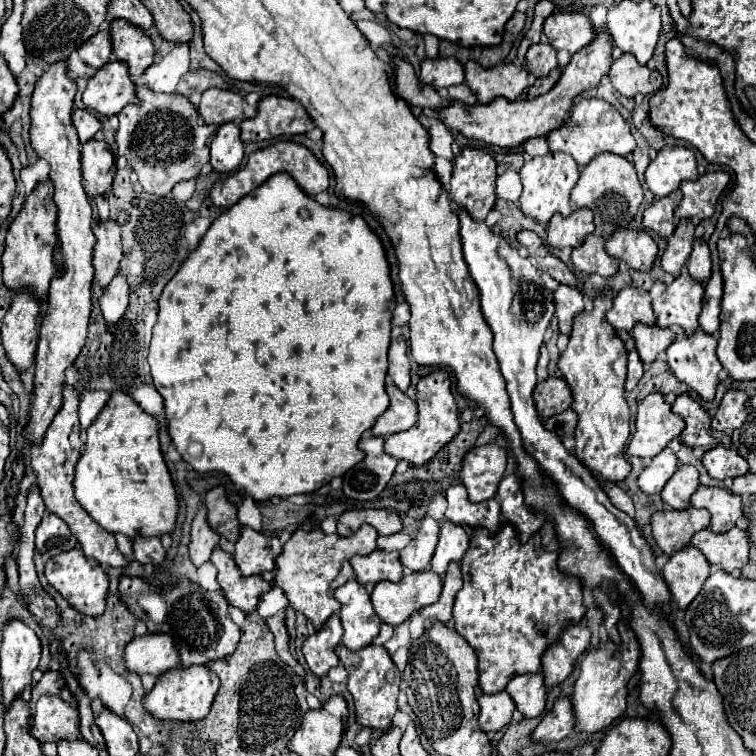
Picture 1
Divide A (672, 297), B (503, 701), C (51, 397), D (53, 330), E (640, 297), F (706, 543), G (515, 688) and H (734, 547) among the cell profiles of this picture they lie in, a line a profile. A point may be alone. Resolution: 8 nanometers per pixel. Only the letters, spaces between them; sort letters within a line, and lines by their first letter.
A
B
C D
E
F H
G

